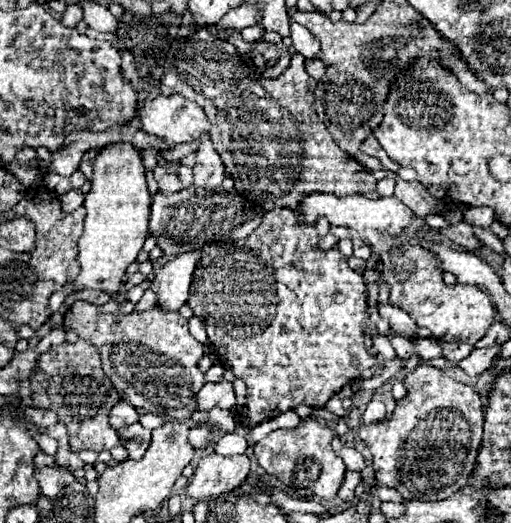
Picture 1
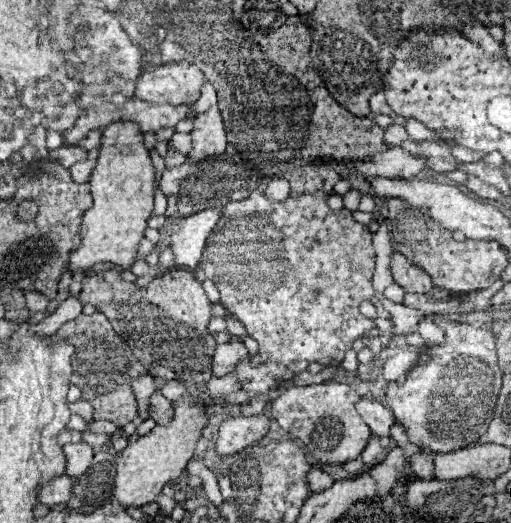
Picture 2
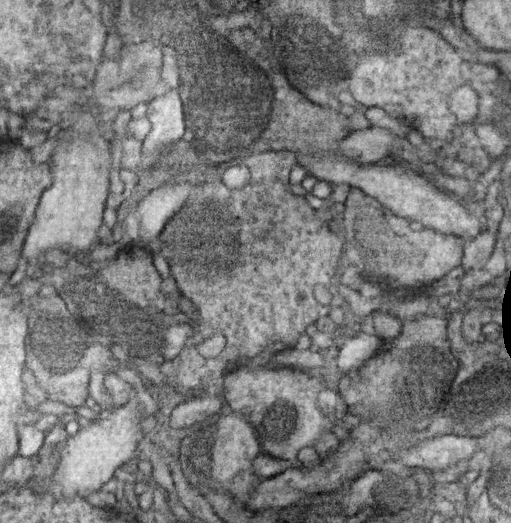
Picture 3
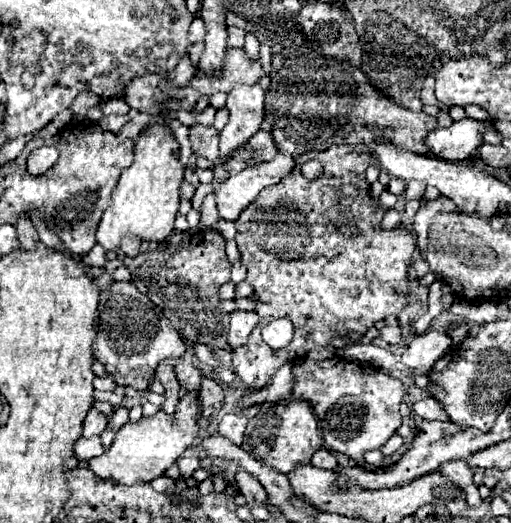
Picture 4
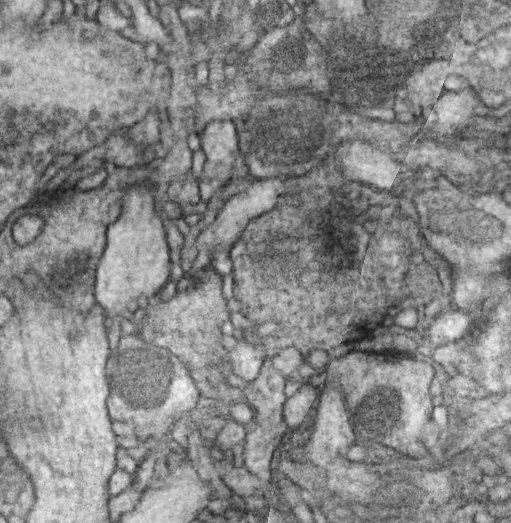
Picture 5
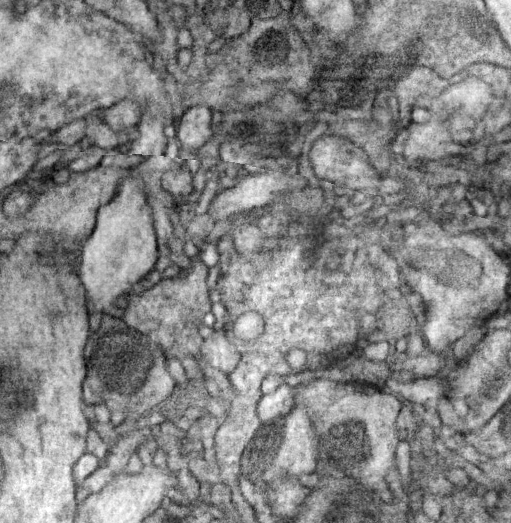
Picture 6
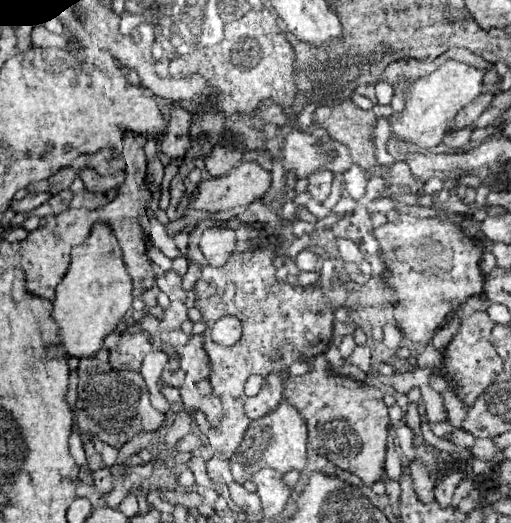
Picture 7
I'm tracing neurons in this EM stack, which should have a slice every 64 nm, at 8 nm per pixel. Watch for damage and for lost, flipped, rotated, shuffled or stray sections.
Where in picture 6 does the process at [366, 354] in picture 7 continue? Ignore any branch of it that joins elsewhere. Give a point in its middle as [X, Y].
[359, 370]

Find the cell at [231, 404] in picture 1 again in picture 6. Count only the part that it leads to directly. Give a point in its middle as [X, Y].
[218, 351]

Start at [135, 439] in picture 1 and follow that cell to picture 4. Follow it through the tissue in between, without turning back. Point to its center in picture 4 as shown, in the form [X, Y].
[190, 378]

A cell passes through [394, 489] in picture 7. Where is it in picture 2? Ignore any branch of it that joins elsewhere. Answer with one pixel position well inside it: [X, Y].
[374, 451]

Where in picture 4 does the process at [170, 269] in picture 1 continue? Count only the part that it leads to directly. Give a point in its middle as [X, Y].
[235, 195]

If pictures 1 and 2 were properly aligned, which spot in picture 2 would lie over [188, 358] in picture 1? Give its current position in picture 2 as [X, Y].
[203, 324]

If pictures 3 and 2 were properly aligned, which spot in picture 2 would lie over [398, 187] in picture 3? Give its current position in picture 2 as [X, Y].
[440, 198]

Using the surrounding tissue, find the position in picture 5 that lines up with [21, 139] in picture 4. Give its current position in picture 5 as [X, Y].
[4, 211]

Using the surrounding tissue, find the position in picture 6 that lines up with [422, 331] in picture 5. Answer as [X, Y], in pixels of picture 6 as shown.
[392, 365]

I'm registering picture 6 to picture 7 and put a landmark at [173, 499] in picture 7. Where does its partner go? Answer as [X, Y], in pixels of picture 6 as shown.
[179, 464]

